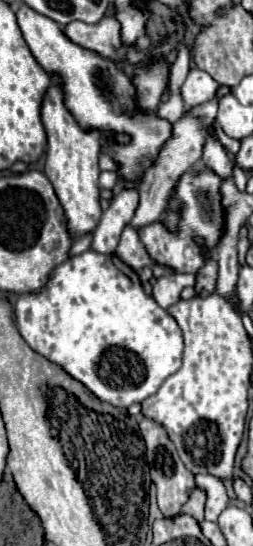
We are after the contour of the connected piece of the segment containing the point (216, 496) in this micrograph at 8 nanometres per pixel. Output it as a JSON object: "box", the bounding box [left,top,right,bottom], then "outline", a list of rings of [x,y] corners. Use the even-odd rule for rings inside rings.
{"box":[196,475,230,521],"outline":[[[196,475],[196,487],[206,493],[206,521],[216,521],[218,515],[230,505],[222,479],[212,475]]]}

